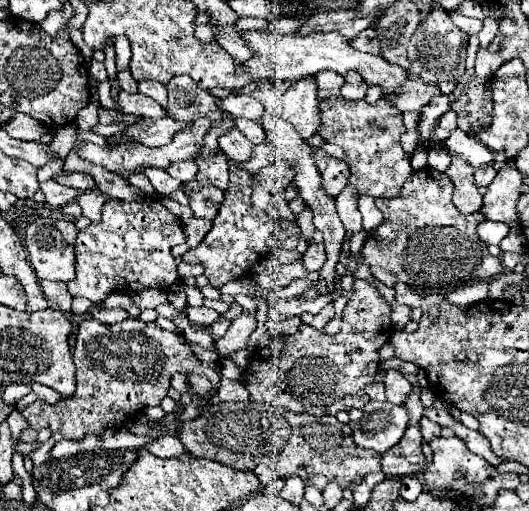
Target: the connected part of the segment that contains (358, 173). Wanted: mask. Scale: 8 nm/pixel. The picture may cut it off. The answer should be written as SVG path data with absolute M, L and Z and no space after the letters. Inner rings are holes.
M319 72L315 74L315 82L323 122L323 128L319 128L319 136L325 142L333 142L345 150L351 170L349 184L359 194L369 194L375 198L399 196L403 180L407 180L407 176L413 172L411 162L399 144L399 138L407 132L403 116L391 104L387 104L387 100L377 100L375 104L369 104L367 100L345 100L339 92L339 88L343 86L343 76L335 72Z

